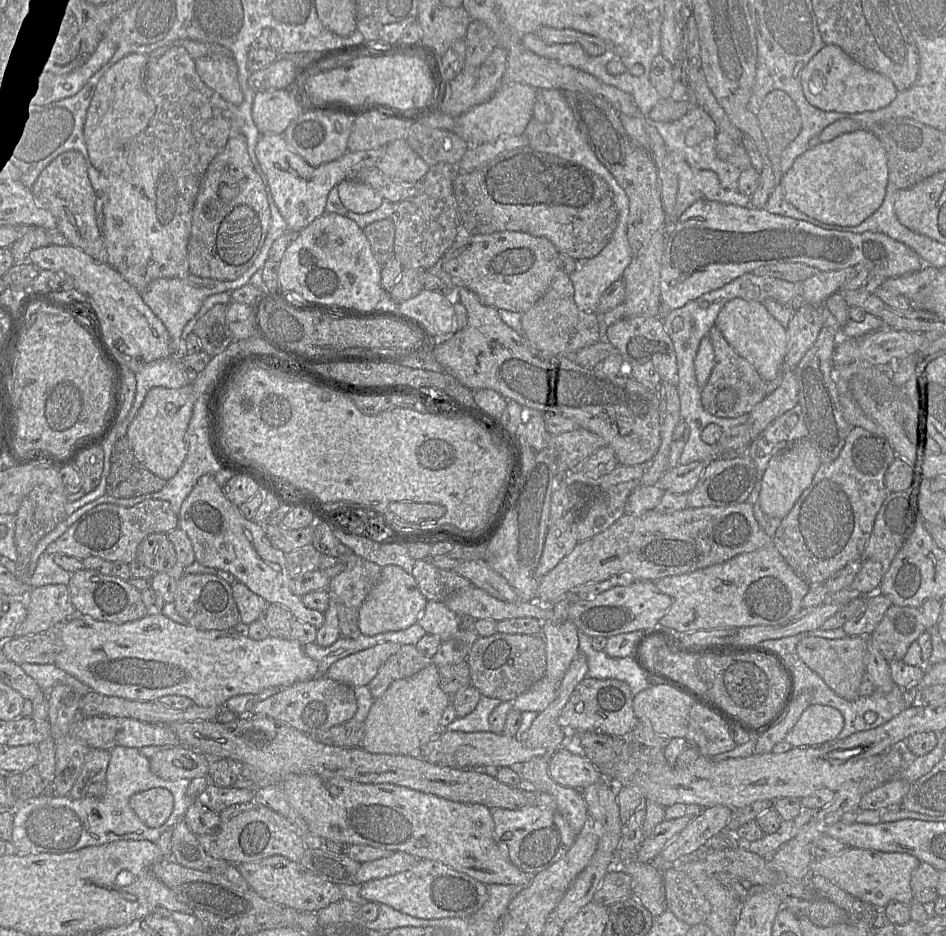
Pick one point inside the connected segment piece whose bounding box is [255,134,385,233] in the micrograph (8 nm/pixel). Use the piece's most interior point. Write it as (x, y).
(300, 191)

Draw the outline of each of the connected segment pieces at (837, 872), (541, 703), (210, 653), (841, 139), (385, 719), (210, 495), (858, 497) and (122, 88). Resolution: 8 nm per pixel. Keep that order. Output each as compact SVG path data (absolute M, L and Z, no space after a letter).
M846 847L838 854L815 858L810 866L810 874L822 876L852 897L883 910L891 901L912 904L910 879L920 863L916 857L907 853Z
M544 676L514 699L512 702L513 709L520 712L533 711L540 713L556 699L559 686L560 683L555 683Z
M77 613L46 633L54 634L61 640L63 644L63 650L57 655L54 662L56 667L77 678L79 681L89 686L94 692L105 696L115 696L140 702L158 701L161 697L174 695L187 697L191 699L196 705L201 707L226 707L226 702L234 696L244 694L259 694L263 690L271 687L289 687L298 682L313 679L317 677L318 673L317 662L307 656L303 646L299 642L290 638L279 638L270 635L263 640L254 640L246 634L246 630L242 629L242 625L241 629L231 628L229 630L200 630L189 624L177 623L162 613L156 615L146 615L141 619L122 624L108 621L97 621L88 615Z
M860 129L842 134L829 142L820 142L807 150L783 174L778 185L782 187L785 199L809 217L829 225L857 226L871 216L883 203L888 176L886 149L872 132Z
M431 662L415 675L393 681L383 695L373 701L364 721L361 747L373 754L417 756L420 750L440 733L440 719L450 703L451 697L440 687L438 667Z
M205 474L198 479L181 506L178 521L178 528L182 529L190 538L195 559L201 565L230 572L252 592L264 598L268 604L280 604L288 608L297 620L312 624L317 629L323 625L324 613L307 608L302 602L302 597L291 591L293 578L287 568L286 553L272 545L262 524L246 519L239 507L228 500L222 487L215 481L214 475Z
M851 427L839 456L830 463L820 465L810 486L781 519L772 537L772 544L793 572L809 586L823 584L849 562L861 557L872 532L875 516L888 494L884 484L885 472L896 457L883 435Z
M132 53L112 65L98 81L83 127L89 159L97 170L107 168L123 147L146 129L156 106L144 89L148 57Z

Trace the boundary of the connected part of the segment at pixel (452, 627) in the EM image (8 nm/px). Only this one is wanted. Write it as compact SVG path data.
M428 601L417 623L426 633L446 640L459 631L457 614L451 611L443 601Z

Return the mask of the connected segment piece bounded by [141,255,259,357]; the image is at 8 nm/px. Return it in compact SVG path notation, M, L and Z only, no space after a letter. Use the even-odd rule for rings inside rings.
M259 255L254 263L240 277L235 280L216 280L202 278L195 275L187 275L180 278L159 278L150 283L148 288L141 294L144 303L162 321L172 341L172 354L177 357L187 354L185 340L182 339L183 328L199 311L203 301L211 295L233 291L249 283L251 277L257 272L253 266L258 262Z

